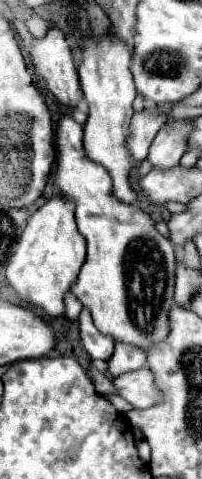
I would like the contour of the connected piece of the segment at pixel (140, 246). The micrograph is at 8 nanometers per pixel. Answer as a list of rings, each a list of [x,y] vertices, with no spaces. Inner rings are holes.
[[[65,115],[57,129],[57,173],[55,173],[55,191],[63,197],[69,197],[77,203],[75,219],[79,233],[87,239],[87,259],[71,285],[71,293],[83,303],[85,309],[91,311],[95,327],[109,335],[113,341],[139,347],[149,351],[157,343],[165,341],[169,335],[169,311],[173,303],[173,287],[175,287],[175,251],[173,243],[159,235],[151,217],[141,211],[137,205],[125,205],[111,197],[111,177],[109,173],[87,159],[83,149],[83,125]]]

